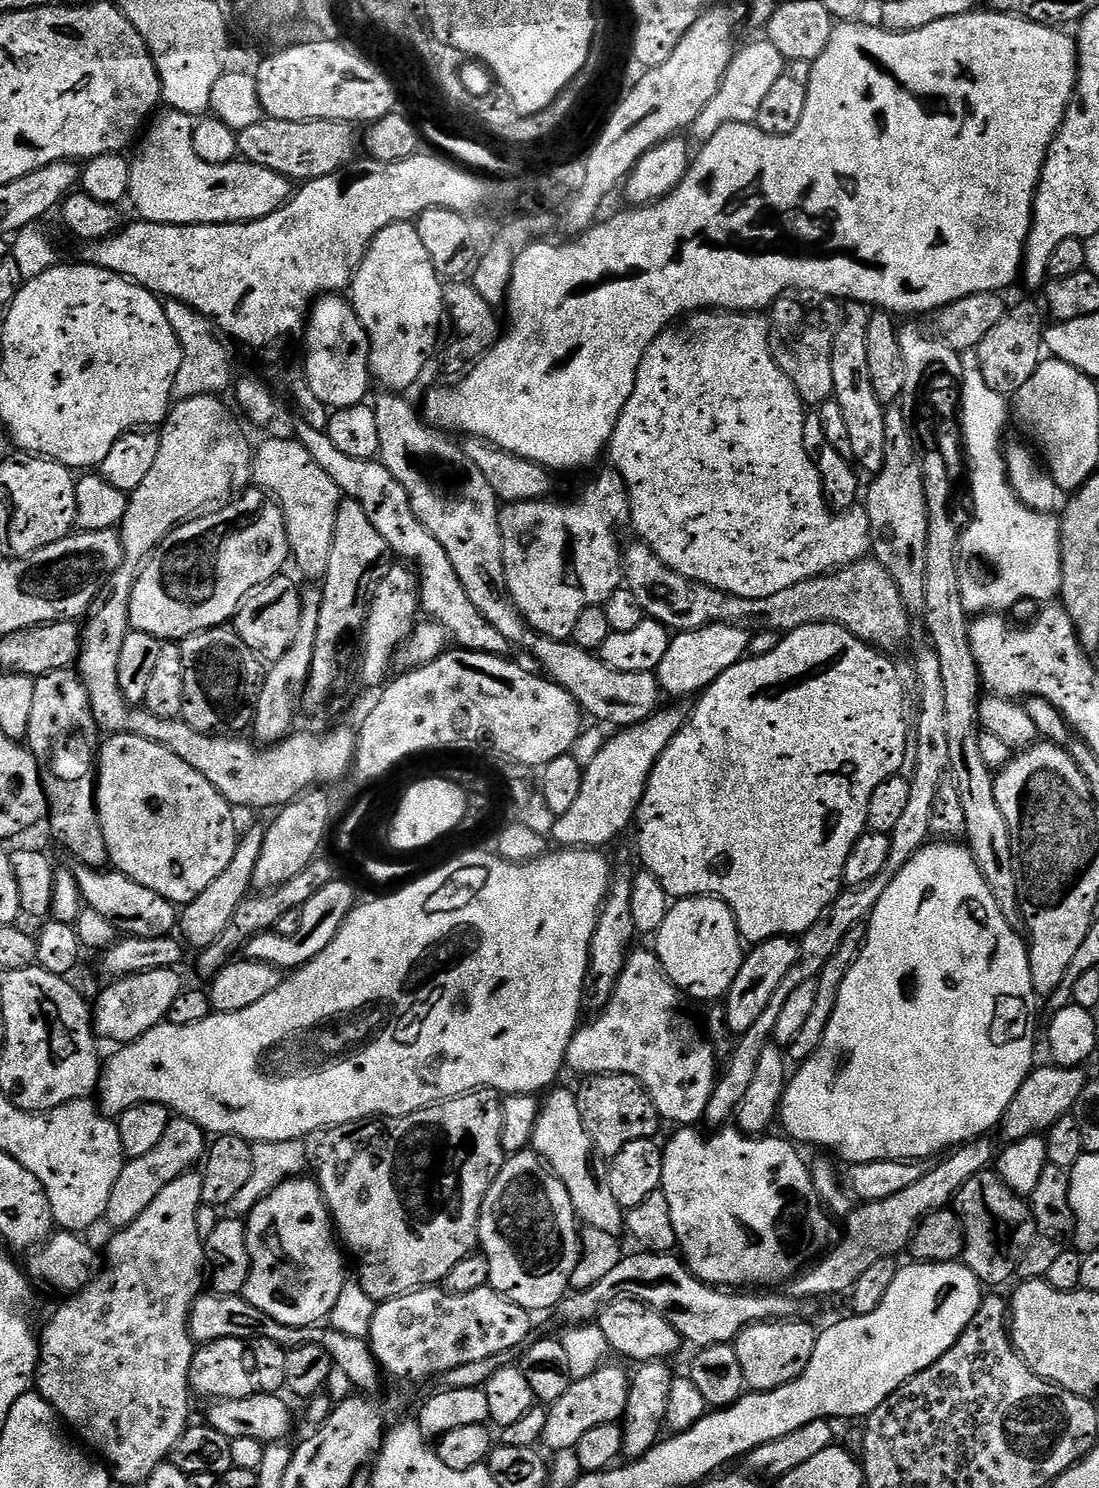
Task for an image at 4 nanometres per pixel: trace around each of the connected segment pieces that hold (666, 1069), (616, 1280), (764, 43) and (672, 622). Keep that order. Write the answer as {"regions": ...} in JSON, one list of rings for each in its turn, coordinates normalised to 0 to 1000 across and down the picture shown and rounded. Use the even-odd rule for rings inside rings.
{"regions":[[[[581,637],[572,640],[570,649],[562,657],[562,663],[559,663],[559,668],[551,677],[545,678],[535,689],[532,688],[525,690],[513,712],[518,718],[520,717],[522,720],[529,720],[531,724],[551,722],[575,723],[591,735],[601,753],[612,753],[615,757],[633,757],[641,752],[643,741],[653,725],[652,706],[642,698],[641,694],[633,692],[632,687],[622,683],[619,678],[621,667],[601,650],[596,639],[590,638],[589,640]]],[[[589,840],[583,844],[569,843],[544,862],[544,864],[537,864],[532,868],[521,868],[514,870],[508,877],[508,882],[514,887],[514,890],[527,891],[545,885],[546,881],[560,874],[580,874],[602,883],[613,894],[617,894],[620,901],[633,903],[634,907],[645,906],[651,903],[666,903],[679,894],[679,891],[697,888],[698,887],[719,887],[729,884],[729,874],[720,870],[708,871],[707,868],[697,867],[695,870],[688,870],[686,867],[656,867],[645,864],[640,860],[626,854],[621,846],[611,843],[601,843]]],[[[692,26],[685,30],[674,29],[666,37],[666,41],[653,58],[653,62],[650,63],[650,66],[646,66],[646,69],[642,69],[639,77],[631,79],[628,87],[628,91],[631,91],[629,93],[631,95],[633,93],[632,96],[639,97],[646,93],[650,93],[650,90],[653,90],[657,85],[687,84],[692,69],[695,68],[697,63],[703,59],[704,55],[708,55],[708,52],[714,50],[715,42],[712,39],[712,36],[698,26]]],[[[579,362],[576,364],[576,366],[569,365],[566,368],[567,394],[577,399],[589,416],[598,417],[612,425],[635,423],[647,419],[663,419],[682,423],[716,426],[730,421],[753,418],[766,421],[787,433],[809,437],[824,432],[830,425],[830,419],[826,417],[828,410],[821,405],[821,399],[817,399],[813,388],[810,388],[810,386],[806,386],[795,375],[782,376],[752,387],[726,391],[726,394],[701,399],[701,402],[687,403],[665,401],[663,398],[624,388],[610,383],[610,380],[606,380],[606,378],[602,378],[602,375],[599,375],[599,372],[595,372],[585,363]]]]}

